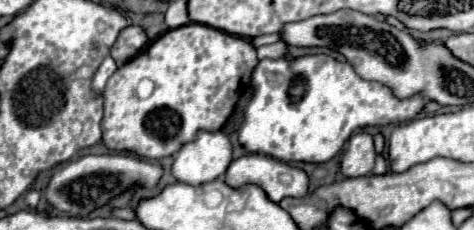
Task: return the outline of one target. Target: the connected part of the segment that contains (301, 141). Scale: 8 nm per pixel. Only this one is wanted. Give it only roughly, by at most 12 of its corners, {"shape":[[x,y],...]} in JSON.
{"shape":[[324,54],[260,60],[246,152],[328,162],[400,100]]}

